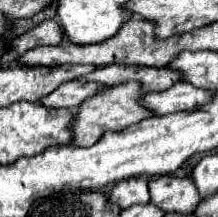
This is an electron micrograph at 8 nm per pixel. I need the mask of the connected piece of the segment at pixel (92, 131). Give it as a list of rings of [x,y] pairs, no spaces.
[[[124,82],[124,84],[116,84],[110,86],[98,94],[94,94],[92,98],[86,98],[84,104],[80,104],[78,112],[76,112],[76,122],[72,124],[72,144],[74,146],[92,146],[92,142],[96,142],[96,138],[100,138],[106,130],[124,130],[134,122],[140,122],[148,116],[152,116],[152,112],[148,112],[146,108],[142,108],[138,104],[138,98],[142,96],[140,92],[140,84],[138,82]]]

